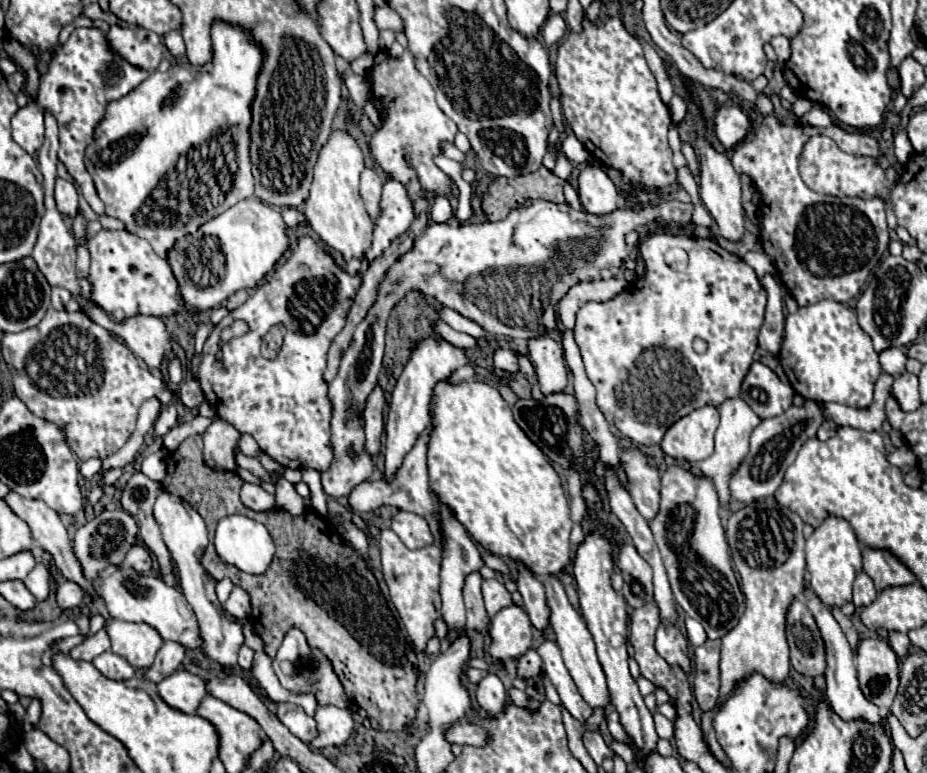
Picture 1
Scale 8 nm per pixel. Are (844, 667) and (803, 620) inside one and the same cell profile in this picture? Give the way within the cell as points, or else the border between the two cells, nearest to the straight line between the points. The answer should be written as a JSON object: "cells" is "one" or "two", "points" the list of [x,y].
{"cells":"two","points":[[804,597],[810,612],[812,612],[816,619],[816,624],[822,633],[822,638],[826,645],[827,668],[825,676]]}

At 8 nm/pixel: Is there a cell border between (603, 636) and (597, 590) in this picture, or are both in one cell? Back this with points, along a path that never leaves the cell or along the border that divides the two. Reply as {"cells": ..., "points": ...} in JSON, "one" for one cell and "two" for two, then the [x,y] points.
{"cells":"one","points":[[597,632]]}

